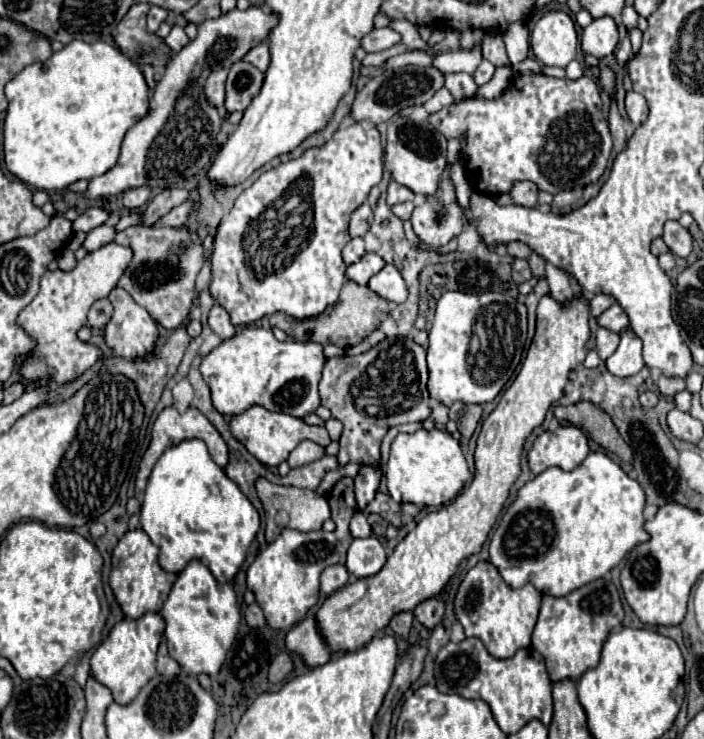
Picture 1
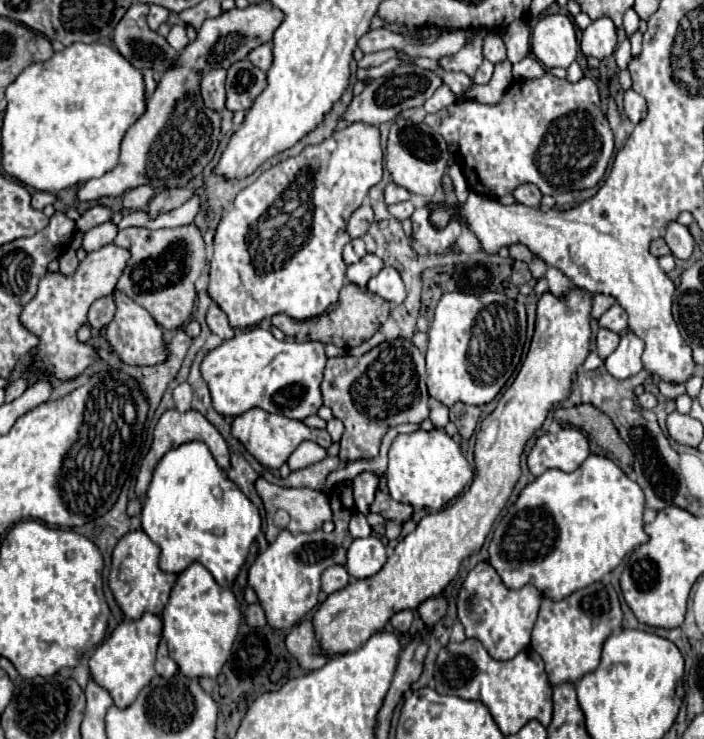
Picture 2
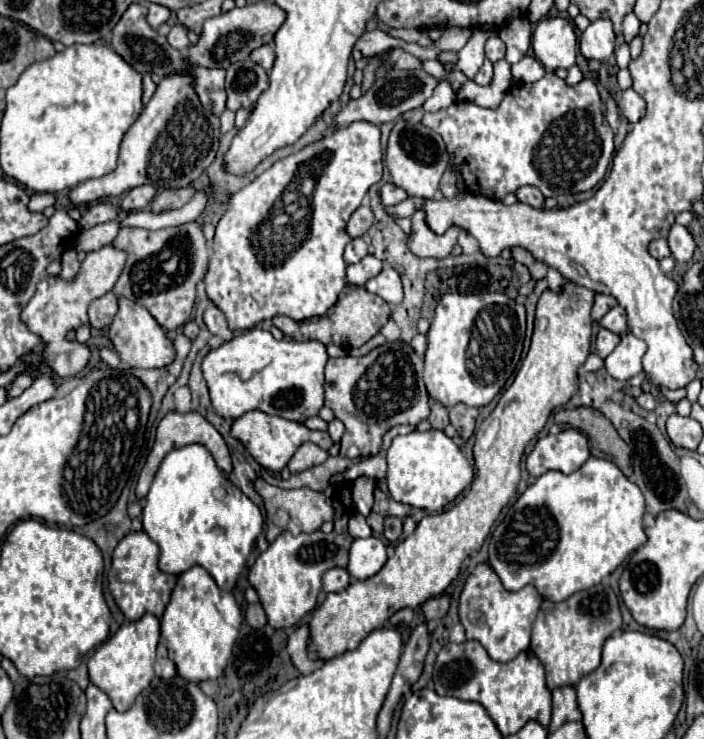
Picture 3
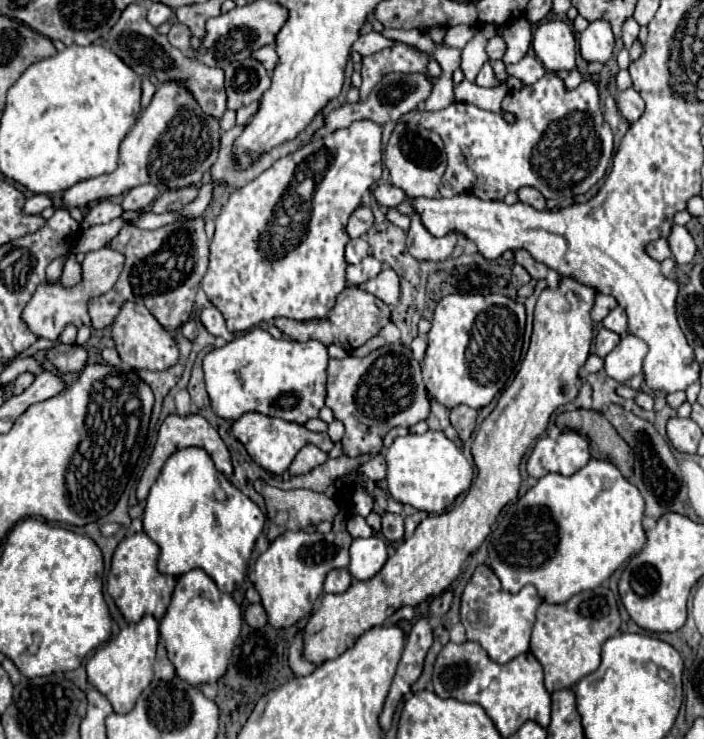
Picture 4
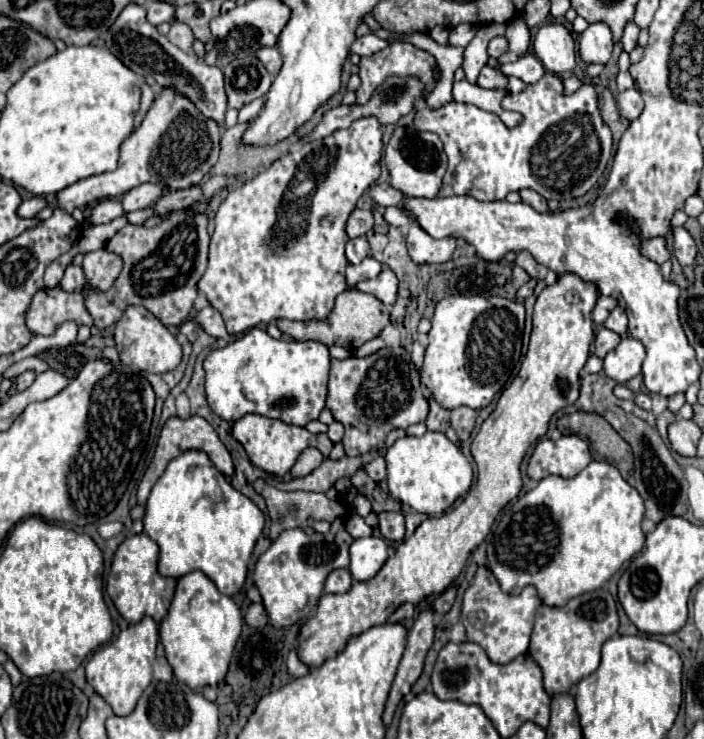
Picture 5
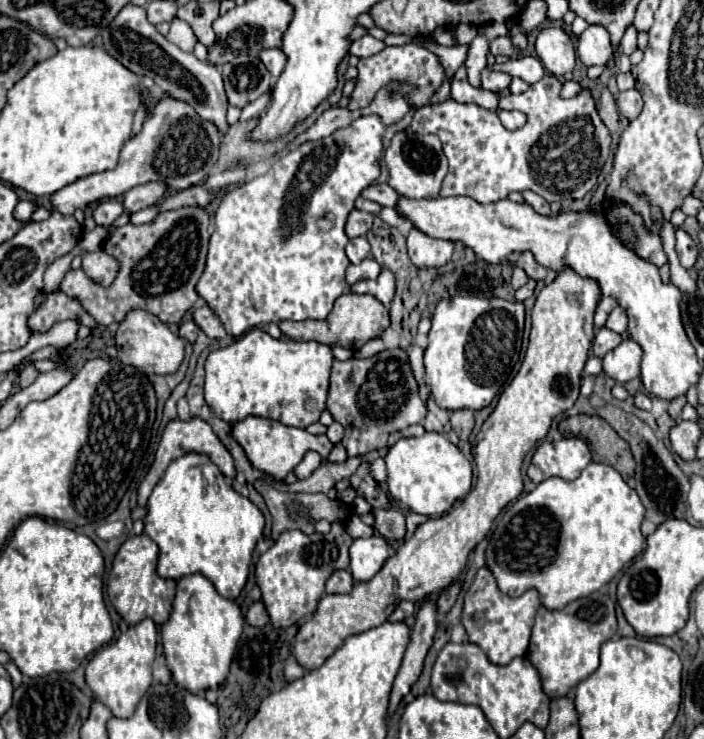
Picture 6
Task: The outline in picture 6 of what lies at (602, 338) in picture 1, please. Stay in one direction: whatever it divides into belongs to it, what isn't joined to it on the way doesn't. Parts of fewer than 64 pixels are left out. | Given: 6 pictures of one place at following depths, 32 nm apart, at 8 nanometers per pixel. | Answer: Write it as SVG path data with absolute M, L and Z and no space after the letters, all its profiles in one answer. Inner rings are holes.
M600 328L600 330L596 332L594 344L592 344L592 352L594 352L594 356L602 358L606 352L614 350L620 342L622 342L622 336L620 336L620 334L616 334L616 332L608 330L608 328Z

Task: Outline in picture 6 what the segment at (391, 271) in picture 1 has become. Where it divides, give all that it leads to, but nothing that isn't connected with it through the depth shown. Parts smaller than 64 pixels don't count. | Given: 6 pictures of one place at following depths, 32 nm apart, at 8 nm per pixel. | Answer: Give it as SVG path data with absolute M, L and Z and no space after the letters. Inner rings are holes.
M382 270L380 276L376 280L362 280L356 282L348 288L354 294L372 294L374 298L378 298L384 306L390 306L394 290L396 290L396 280L392 280L392 272Z

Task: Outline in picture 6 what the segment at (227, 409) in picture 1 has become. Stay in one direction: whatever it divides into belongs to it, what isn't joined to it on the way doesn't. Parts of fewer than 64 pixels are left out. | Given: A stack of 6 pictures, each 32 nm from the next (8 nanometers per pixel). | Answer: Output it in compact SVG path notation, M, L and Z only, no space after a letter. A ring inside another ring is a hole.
M260 328L240 336L234 344L214 350L206 360L204 398L224 422L240 422L246 416L278 420L286 426L308 428L326 408L332 348L318 342L276 340Z

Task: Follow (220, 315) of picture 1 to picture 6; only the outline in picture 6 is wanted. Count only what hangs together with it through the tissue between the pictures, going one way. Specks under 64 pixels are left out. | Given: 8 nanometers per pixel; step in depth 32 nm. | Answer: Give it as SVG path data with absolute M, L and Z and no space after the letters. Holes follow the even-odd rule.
M202 306L202 308L196 308L194 314L192 314L192 320L200 326L200 330L214 338L214 340L222 340L226 338L226 332L224 332L224 326L220 324L220 320L214 316L214 312L208 308L208 306Z

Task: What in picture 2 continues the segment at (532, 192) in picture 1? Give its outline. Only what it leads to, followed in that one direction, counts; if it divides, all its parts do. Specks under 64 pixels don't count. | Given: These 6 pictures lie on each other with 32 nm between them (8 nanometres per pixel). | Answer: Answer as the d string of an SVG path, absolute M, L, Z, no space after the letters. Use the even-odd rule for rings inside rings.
M522 184L520 188L514 190L514 198L520 204L532 206L532 208L540 208L540 200L542 200L542 192L534 186L534 184Z

